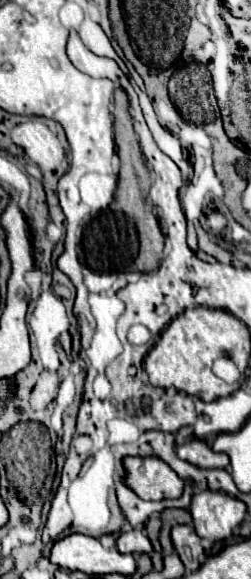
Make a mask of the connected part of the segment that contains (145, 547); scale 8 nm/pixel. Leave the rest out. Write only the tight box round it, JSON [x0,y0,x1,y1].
[118,531,152,553]

